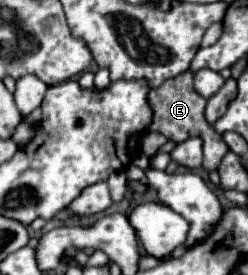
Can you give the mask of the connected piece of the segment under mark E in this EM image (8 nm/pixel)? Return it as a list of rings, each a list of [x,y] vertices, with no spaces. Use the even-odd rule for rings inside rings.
[[[183,72],[175,78],[165,80],[159,88],[153,88],[149,92],[149,102],[153,106],[153,124],[151,130],[161,132],[163,136],[167,136],[173,142],[181,142],[187,140],[191,136],[201,136],[203,138],[203,168],[207,172],[217,170],[217,166],[221,164],[223,156],[229,152],[229,146],[223,142],[221,134],[217,134],[211,124],[205,120],[205,104],[207,100],[203,96],[199,96],[193,88],[193,72]]]

